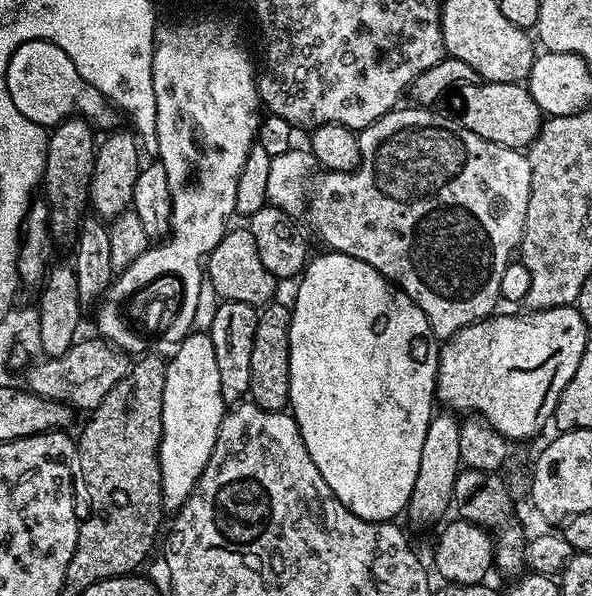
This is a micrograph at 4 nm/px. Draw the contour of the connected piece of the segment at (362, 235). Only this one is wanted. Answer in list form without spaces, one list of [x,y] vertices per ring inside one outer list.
[[[399,106],[399,107],[396,107],[396,108],[395,108],[395,109],[394,109],[394,110],[392,110],[392,111],[390,111],[390,112],[387,112],[387,113],[386,113],[386,114],[385,114],[385,115],[383,115],[383,117],[382,117],[382,118],[381,118],[381,119],[380,119],[380,120],[378,120],[378,121],[377,121],[377,122],[373,122],[373,123],[372,123],[372,124],[371,124],[371,125],[369,125],[369,127],[368,127],[368,128],[365,128],[365,129],[362,129],[362,131],[360,131],[360,132],[359,132],[359,133],[358,133],[358,138],[359,138],[359,144],[360,144],[360,150],[359,150],[359,155],[360,155],[360,157],[361,157],[361,162],[360,162],[360,163],[359,163],[359,164],[358,164],[358,165],[357,165],[357,166],[356,166],[356,168],[354,168],[354,170],[352,170],[352,171],[351,171],[351,172],[328,172],[328,171],[324,171],[324,172],[323,172],[323,173],[322,173],[322,175],[323,175],[323,177],[321,177],[321,178],[320,178],[320,180],[319,180],[319,185],[317,185],[317,184],[318,184],[318,180],[317,180],[317,183],[316,183],[316,184],[315,184],[315,185],[314,185],[314,188],[313,188],[313,191],[312,191],[312,192],[311,192],[311,193],[310,193],[310,196],[309,196],[309,217],[310,217],[310,216],[311,216],[311,224],[312,224],[312,226],[313,226],[313,227],[315,227],[315,232],[316,232],[316,234],[317,234],[317,235],[319,235],[319,236],[320,236],[320,238],[321,238],[321,239],[323,239],[323,240],[324,240],[324,242],[325,242],[325,243],[327,243],[327,244],[324,244],[324,245],[326,245],[326,247],[327,247],[327,248],[328,248],[328,249],[330,249],[330,251],[332,251],[332,252],[340,252],[340,253],[341,253],[341,254],[349,254],[349,255],[350,255],[350,256],[352,256],[352,257],[353,257],[353,258],[361,258],[361,262],[369,262],[369,266],[373,266],[373,270],[377,270],[377,271],[378,271],[378,272],[379,272],[379,273],[380,273],[380,274],[381,274],[381,275],[382,275],[382,276],[383,276],[383,277],[385,277],[385,279],[387,279],[387,280],[390,280],[390,281],[391,281],[391,283],[392,283],[392,284],[394,284],[394,285],[396,285],[396,286],[397,286],[397,287],[398,287],[398,288],[400,288],[400,290],[401,290],[401,291],[403,291],[403,293],[405,293],[405,295],[406,295],[406,296],[408,296],[408,297],[409,297],[409,298],[413,298],[413,302],[417,302],[417,306],[421,306],[421,310],[422,310],[422,311],[423,311],[423,313],[425,313],[425,314],[426,314],[426,316],[427,316],[427,321],[428,321],[428,322],[429,322],[429,326],[430,326],[430,327],[431,327],[431,333],[433,333],[433,335],[435,335],[435,337],[436,337],[436,338],[438,338],[438,339],[439,339],[439,340],[440,340],[440,341],[445,341],[445,340],[448,340],[448,339],[449,339],[449,337],[450,337],[450,336],[452,336],[452,335],[453,335],[453,334],[457,334],[457,333],[458,333],[458,332],[460,332],[460,330],[461,330],[461,329],[462,329],[462,328],[464,328],[464,327],[465,327],[465,326],[469,326],[469,325],[470,325],[470,324],[472,324],[472,323],[473,323],[473,322],[477,322],[477,321],[478,321],[478,320],[485,320],[485,319],[487,319],[487,317],[488,317],[488,316],[490,316],[490,315],[492,315],[492,313],[494,313],[494,312],[495,312],[495,311],[496,311],[496,308],[495,308],[495,304],[496,304],[496,305],[498,305],[498,304],[499,304],[499,303],[500,303],[500,299],[499,299],[499,291],[500,291],[500,290],[501,290],[501,274],[505,274],[505,266],[506,266],[506,265],[507,265],[507,264],[509,264],[509,263],[512,263],[512,260],[513,260],[513,257],[514,257],[514,256],[515,256],[515,255],[516,255],[516,252],[517,252],[517,249],[518,249],[518,247],[519,247],[519,243],[521,243],[521,242],[522,242],[522,240],[523,240],[523,231],[524,231],[524,230],[525,230],[525,214],[526,214],[526,213],[527,213],[527,211],[528,211],[528,210],[529,210],[529,190],[530,190],[530,189],[531,189],[531,171],[530,171],[530,170],[529,170],[529,162],[528,162],[528,161],[527,161],[527,157],[526,157],[526,155],[524,155],[524,153],[523,153],[523,152],[522,152],[522,151],[520,151],[520,149],[518,149],[518,148],[506,148],[506,147],[505,147],[505,146],[501,146],[501,145],[500,145],[500,144],[498,144],[498,143],[497,143],[497,142],[489,142],[489,141],[488,141],[488,140],[486,140],[486,139],[485,139],[485,138],[481,138],[481,137],[480,137],[480,136],[478,136],[478,135],[477,135],[477,134],[473,134],[473,133],[472,133],[472,132],[471,132],[471,131],[470,131],[470,130],[469,130],[469,129],[467,129],[467,128],[464,128],[464,127],[463,127],[463,125],[462,125],[462,123],[459,123],[459,122],[456,122],[456,121],[455,121],[455,124],[454,124],[454,122],[453,122],[453,121],[451,121],[451,120],[450,120],[450,118],[449,118],[449,117],[447,117],[447,116],[442,116],[442,114],[441,114],[441,113],[439,113],[439,112],[435,112],[435,111],[439,111],[439,110],[432,110],[432,109],[431,109],[431,108],[430,108],[430,107],[427,107],[427,106],[410,106],[410,107],[411,107],[411,108],[403,108],[403,107],[404,107],[404,106]]]

